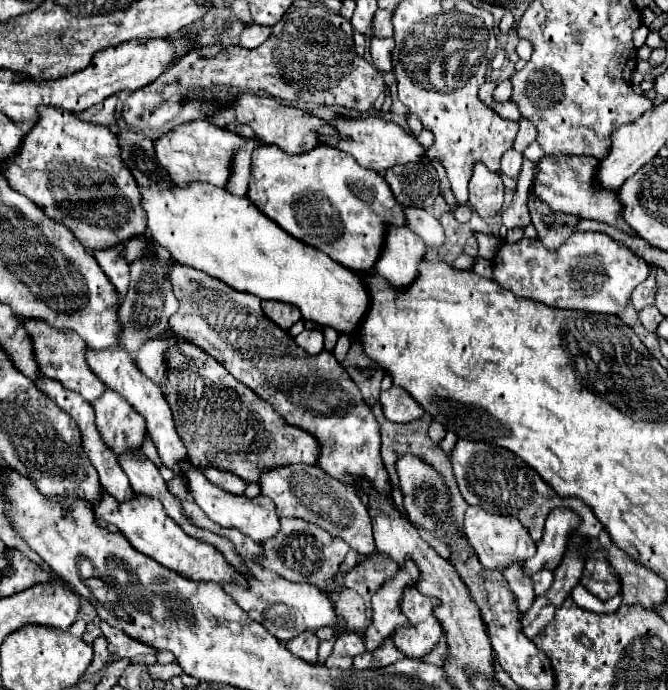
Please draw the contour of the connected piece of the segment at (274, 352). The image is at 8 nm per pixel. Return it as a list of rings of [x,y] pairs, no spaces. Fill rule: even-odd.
[[[172,261],[170,281],[172,281],[174,295],[180,303],[178,313],[172,315],[172,319],[168,321],[172,333],[176,333],[184,341],[198,345],[206,353],[214,355],[214,359],[220,361],[220,365],[224,365],[224,369],[230,375],[234,375],[236,381],[256,391],[256,395],[260,395],[260,399],[270,403],[274,411],[288,425],[302,427],[304,431],[314,435],[320,445],[318,467],[324,469],[330,477],[352,485],[358,477],[364,475],[372,479],[372,485],[376,491],[380,491],[382,495],[390,495],[388,475],[380,459],[380,427],[370,407],[364,403],[360,389],[356,387],[356,383],[350,379],[346,369],[336,361],[332,353],[322,351],[314,357],[306,355],[284,329],[280,329],[276,323],[264,317],[260,299],[256,299],[256,295],[244,295],[240,291],[234,291],[226,283],[220,283],[218,279],[212,279],[210,275],[204,275],[202,271],[196,271],[188,265],[180,265],[176,261]]]

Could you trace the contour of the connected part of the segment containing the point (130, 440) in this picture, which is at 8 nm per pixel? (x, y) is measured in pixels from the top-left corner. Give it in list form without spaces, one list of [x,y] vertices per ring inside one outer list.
[[[110,387],[92,403],[96,413],[96,427],[114,453],[124,453],[128,447],[140,447],[144,439],[144,417],[120,399]]]

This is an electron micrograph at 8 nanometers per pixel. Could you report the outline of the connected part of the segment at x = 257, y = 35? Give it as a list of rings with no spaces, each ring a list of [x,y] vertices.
[[[248,25],[242,35],[240,35],[240,41],[242,41],[242,47],[248,47],[248,49],[254,49],[254,47],[260,47],[272,33],[272,27],[262,27],[262,25]]]

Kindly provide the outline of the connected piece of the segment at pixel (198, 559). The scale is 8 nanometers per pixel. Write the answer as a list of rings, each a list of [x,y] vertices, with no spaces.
[[[104,491],[104,499],[100,499],[100,503],[96,503],[94,513],[98,519],[106,521],[108,525],[114,525],[130,541],[130,545],[134,549],[156,559],[160,565],[164,565],[180,575],[186,575],[196,581],[212,581],[212,583],[220,583],[220,585],[222,583],[240,583],[240,585],[246,583],[244,577],[240,577],[240,573],[224,559],[224,555],[220,555],[220,551],[216,551],[216,547],[186,535],[166,515],[166,511],[158,499],[144,499],[144,495],[134,493],[132,499],[126,499],[124,503],[120,503],[118,499],[112,499],[112,495],[108,495]]]

